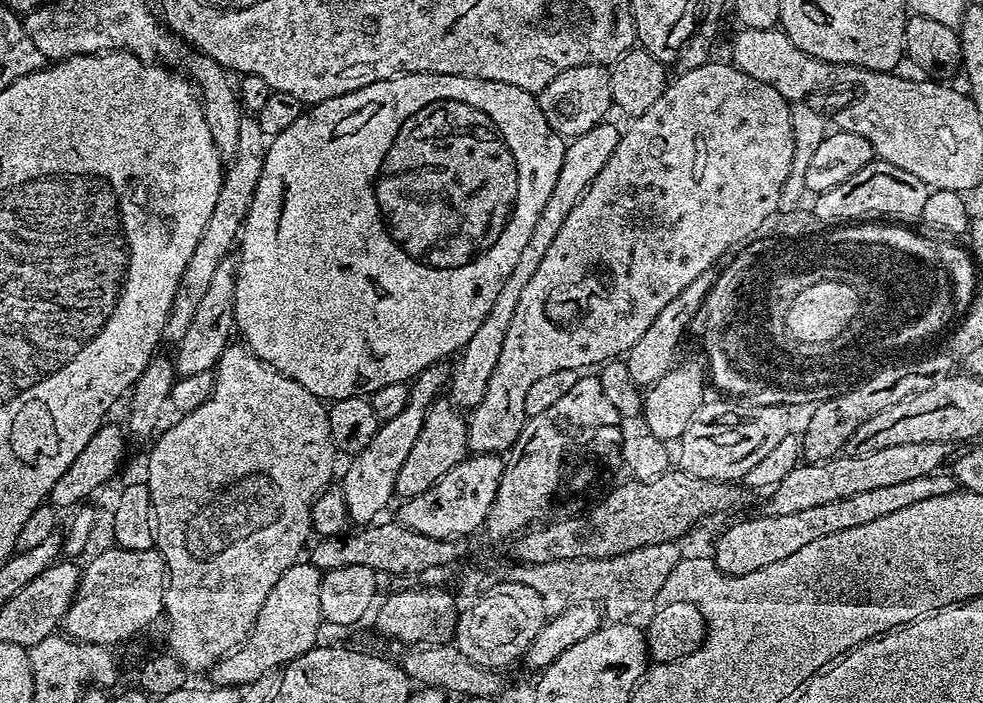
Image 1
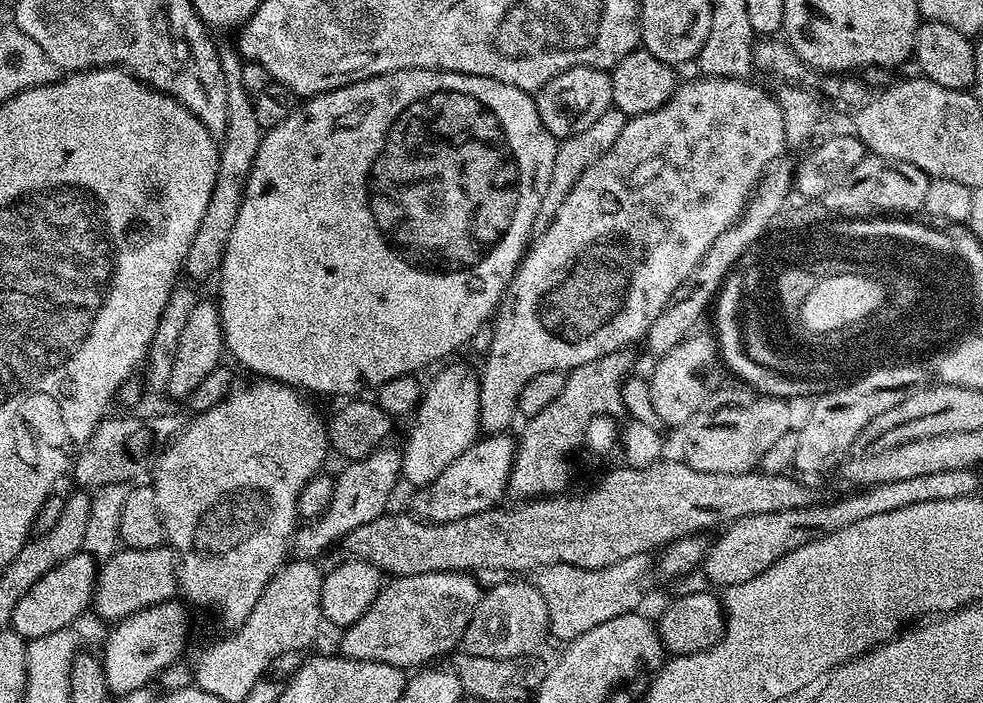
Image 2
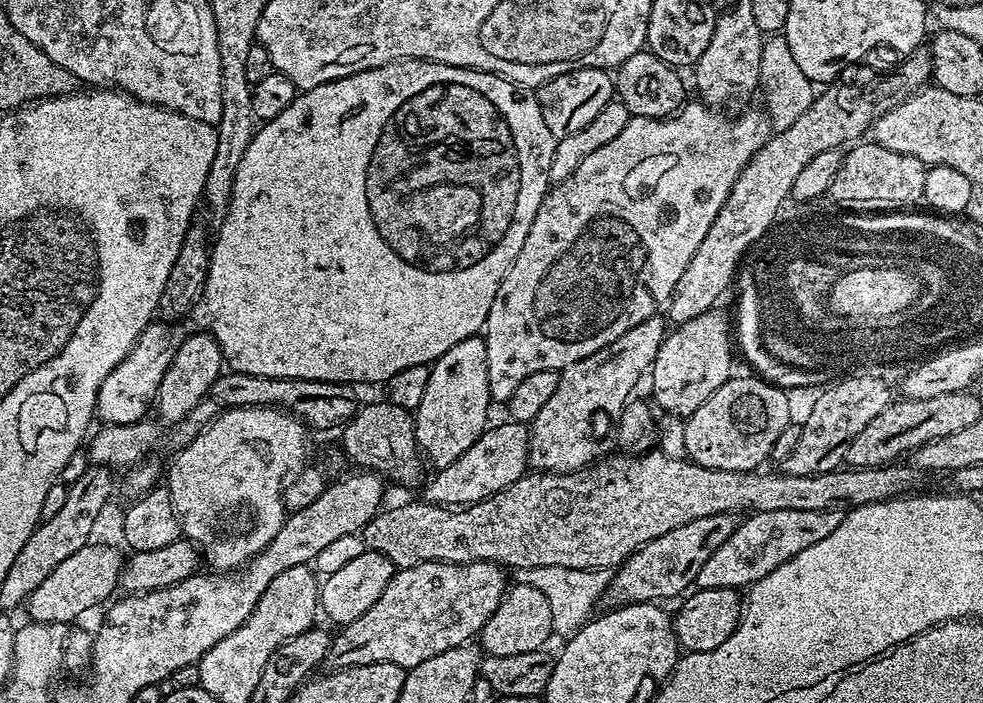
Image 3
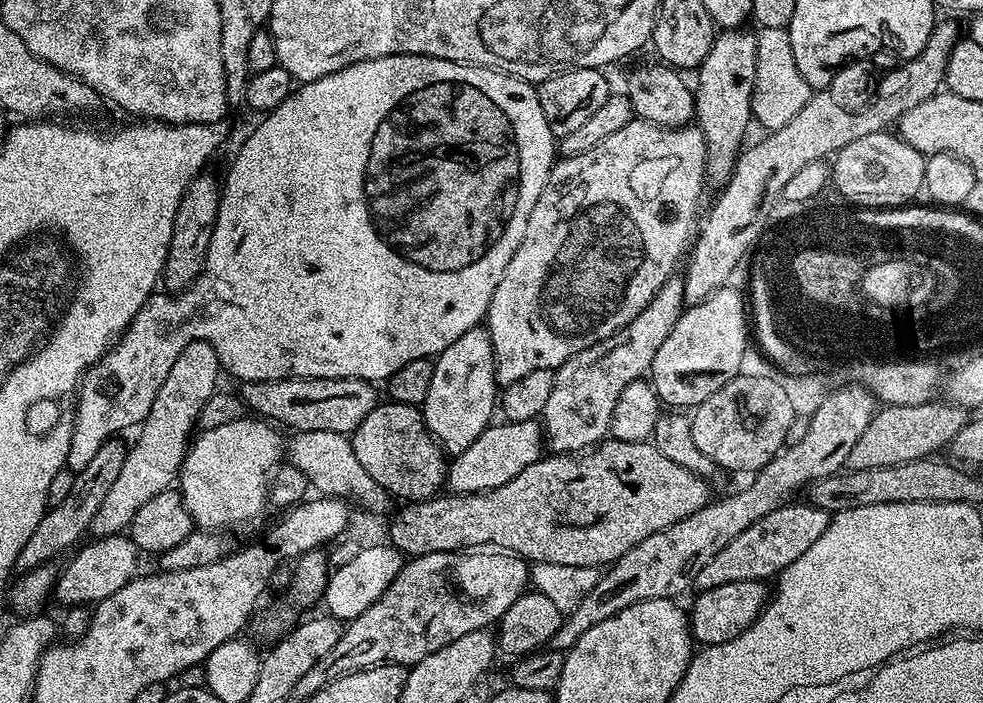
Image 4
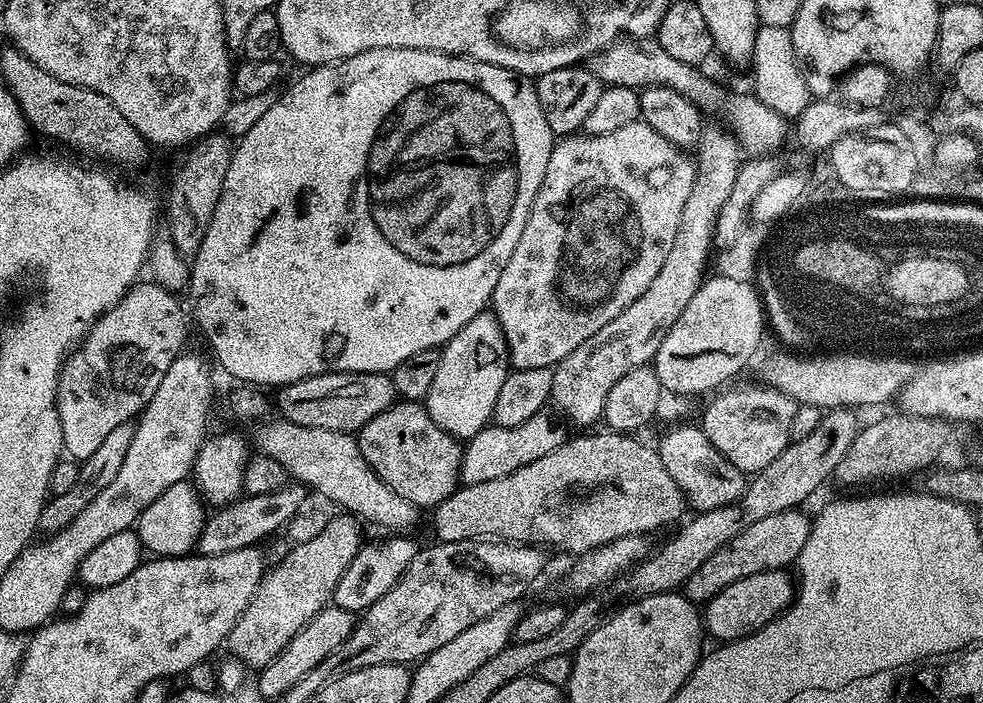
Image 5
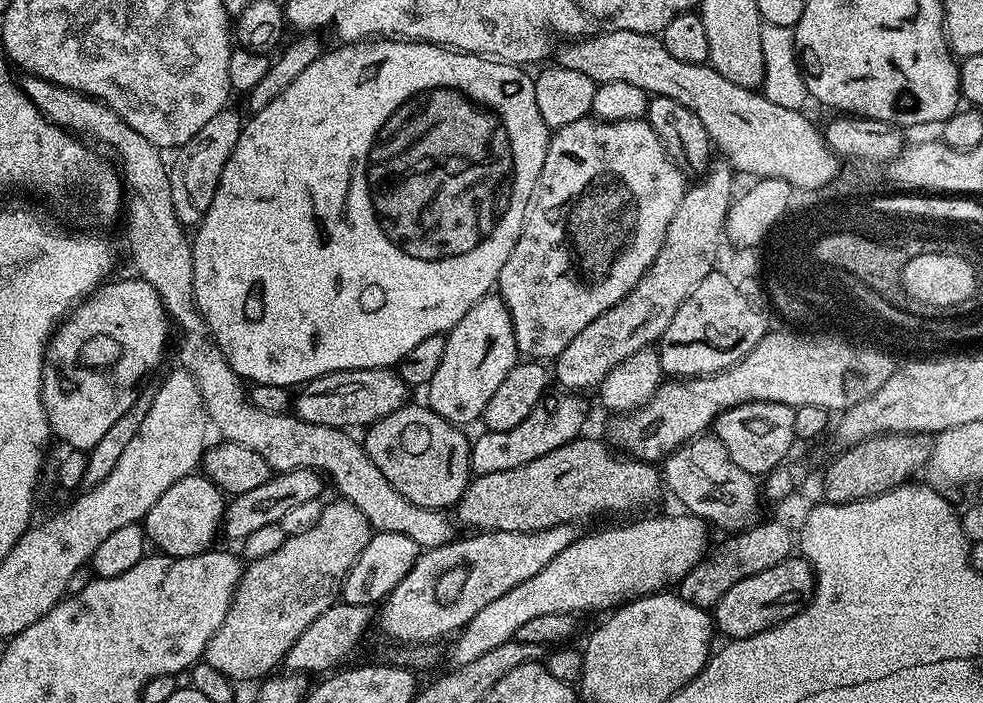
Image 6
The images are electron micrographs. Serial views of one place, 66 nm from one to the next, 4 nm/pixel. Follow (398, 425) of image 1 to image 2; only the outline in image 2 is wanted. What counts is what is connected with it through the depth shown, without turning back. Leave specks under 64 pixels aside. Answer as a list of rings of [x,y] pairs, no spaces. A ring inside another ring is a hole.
[[[381,446],[371,452],[364,460],[345,463],[340,476],[335,477],[336,485],[330,506],[316,520],[301,523],[292,537],[290,552],[297,560],[315,561],[331,544],[339,545],[350,530],[374,522],[374,518],[389,511],[392,491],[396,488],[396,479],[401,479],[400,461],[402,452],[399,447]]]

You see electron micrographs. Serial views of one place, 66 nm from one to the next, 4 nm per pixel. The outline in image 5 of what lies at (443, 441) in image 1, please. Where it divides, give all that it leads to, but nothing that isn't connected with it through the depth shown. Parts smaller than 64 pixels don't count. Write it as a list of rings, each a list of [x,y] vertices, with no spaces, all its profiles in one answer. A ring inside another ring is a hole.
[[[485,310],[470,318],[470,322],[466,322],[466,326],[462,326],[462,330],[458,330],[458,334],[454,334],[454,338],[439,349],[439,353],[434,383],[430,385],[428,397],[422,403],[430,418],[434,418],[434,422],[438,422],[446,434],[467,442],[474,434],[489,427],[494,402],[498,402],[502,382],[506,382],[510,371],[506,338],[496,313]]]

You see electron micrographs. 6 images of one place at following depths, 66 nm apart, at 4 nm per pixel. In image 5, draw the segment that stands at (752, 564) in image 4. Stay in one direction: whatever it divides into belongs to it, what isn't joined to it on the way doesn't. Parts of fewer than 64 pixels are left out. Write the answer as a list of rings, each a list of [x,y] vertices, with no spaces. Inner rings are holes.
[[[793,510],[782,514],[770,514],[770,518],[761,518],[760,521],[754,522],[754,526],[746,526],[746,530],[742,530],[742,534],[738,534],[729,544],[722,546],[714,554],[710,554],[710,558],[706,558],[706,562],[702,562],[702,566],[698,566],[698,570],[694,570],[694,574],[690,574],[690,578],[682,586],[683,595],[687,596],[693,604],[700,606],[712,600],[714,594],[718,594],[723,588],[730,586],[730,582],[750,578],[750,574],[784,570],[789,567],[787,564],[795,565],[800,559],[800,551],[802,546],[806,546],[806,538],[812,529],[812,520],[804,517],[802,513],[803,511]]]

